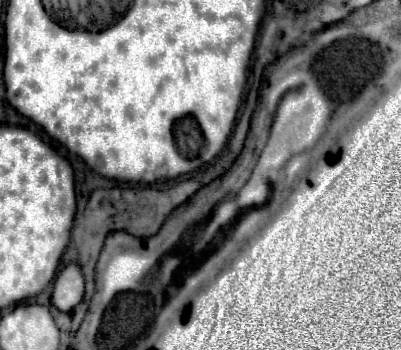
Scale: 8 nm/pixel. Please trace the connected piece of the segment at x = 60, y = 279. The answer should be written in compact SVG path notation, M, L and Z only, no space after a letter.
M68 264L56 276L52 290L52 304L60 312L72 312L76 304L80 304L84 296L84 278L78 264Z

